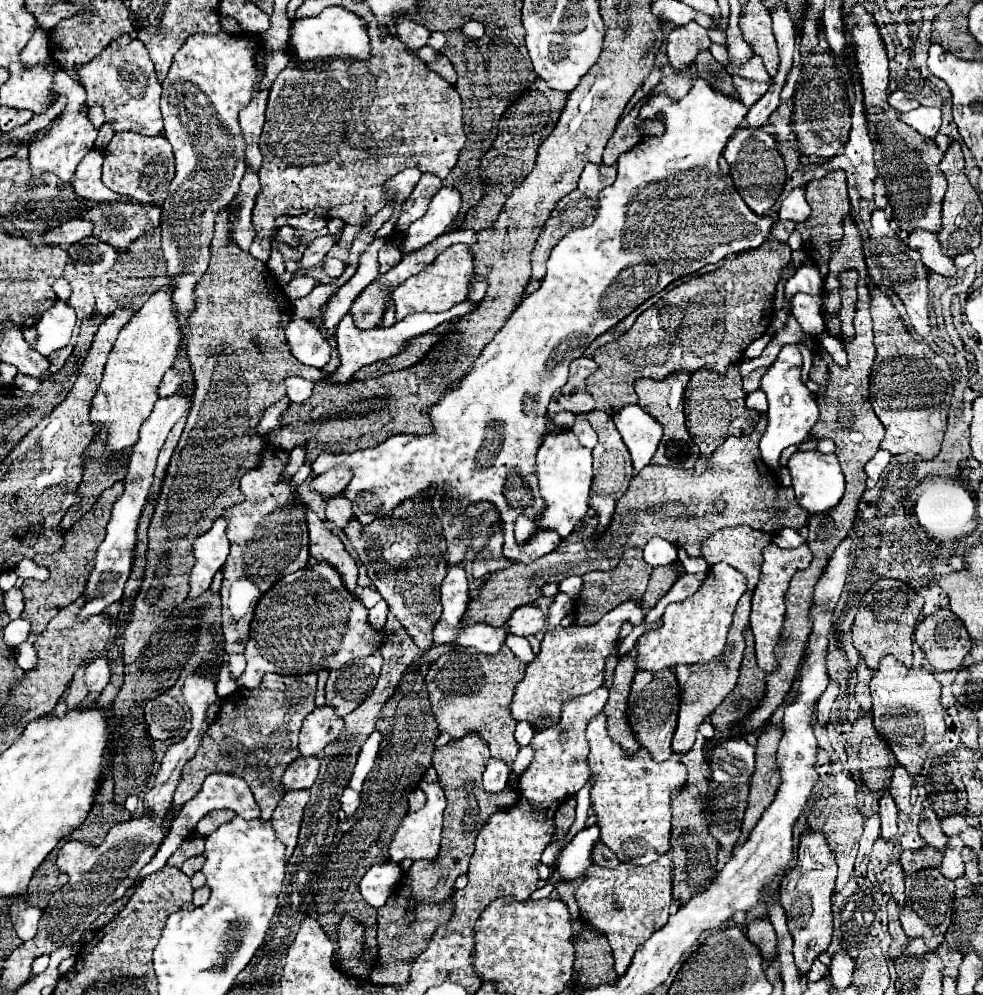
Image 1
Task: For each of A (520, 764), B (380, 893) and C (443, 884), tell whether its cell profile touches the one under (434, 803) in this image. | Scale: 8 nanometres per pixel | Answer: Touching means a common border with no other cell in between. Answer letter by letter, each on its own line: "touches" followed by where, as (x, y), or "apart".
A: apart
B: touches (394, 863)
C: touches (442, 827)

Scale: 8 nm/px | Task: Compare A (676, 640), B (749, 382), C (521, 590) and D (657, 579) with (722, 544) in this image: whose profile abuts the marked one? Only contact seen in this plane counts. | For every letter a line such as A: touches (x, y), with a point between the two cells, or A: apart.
A: touches (734, 569)
B: apart
C: touches (733, 526)
D: apart

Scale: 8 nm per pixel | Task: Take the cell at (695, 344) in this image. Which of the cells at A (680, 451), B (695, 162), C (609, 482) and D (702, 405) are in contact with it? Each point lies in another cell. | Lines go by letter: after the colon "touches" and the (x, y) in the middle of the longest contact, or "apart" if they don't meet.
A: touches (656, 380)
B: touches (759, 245)
C: touches (604, 411)
D: touches (714, 371)

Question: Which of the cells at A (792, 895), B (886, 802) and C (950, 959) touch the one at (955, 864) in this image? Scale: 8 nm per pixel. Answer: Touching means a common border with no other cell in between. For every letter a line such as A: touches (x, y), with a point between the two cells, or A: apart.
A: apart
B: apart
C: apart

